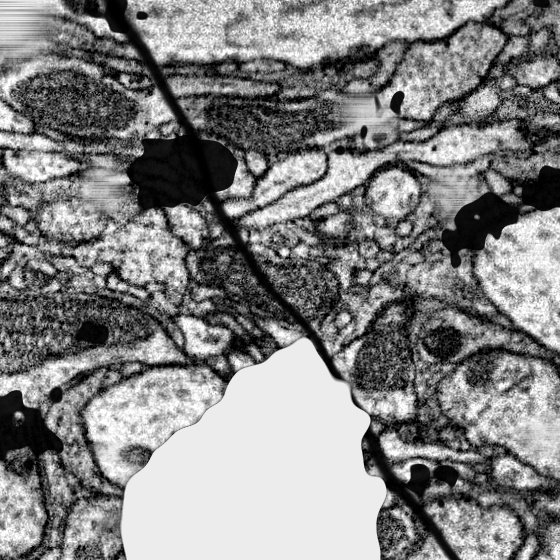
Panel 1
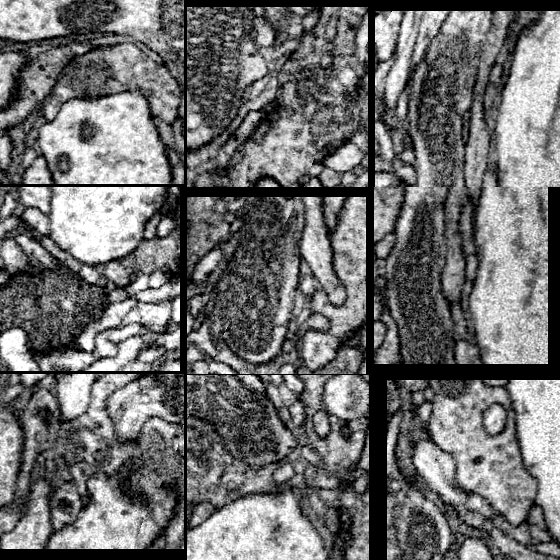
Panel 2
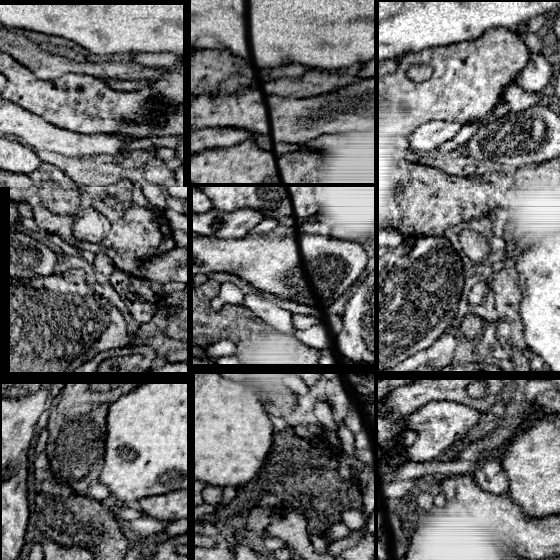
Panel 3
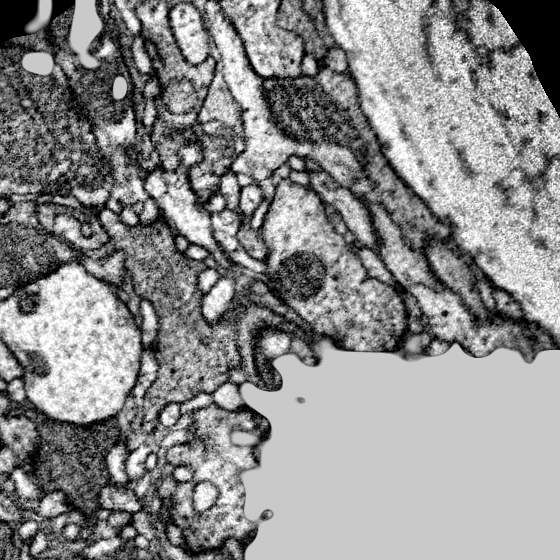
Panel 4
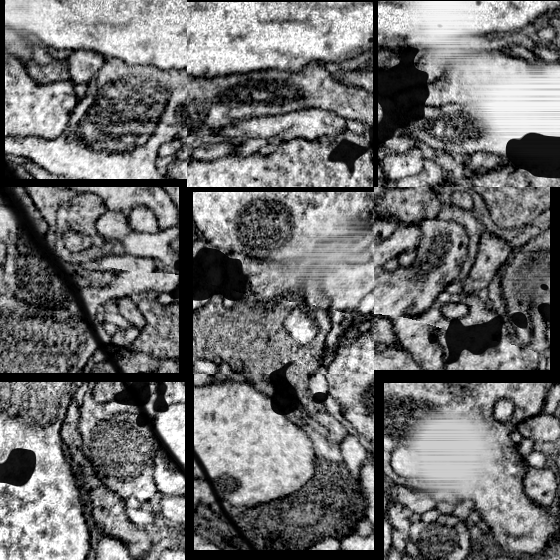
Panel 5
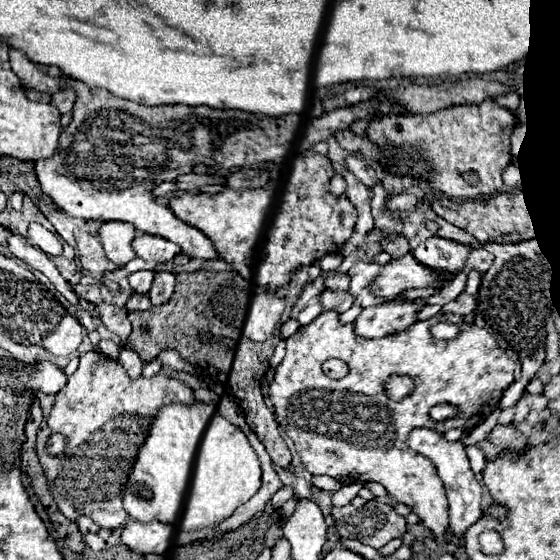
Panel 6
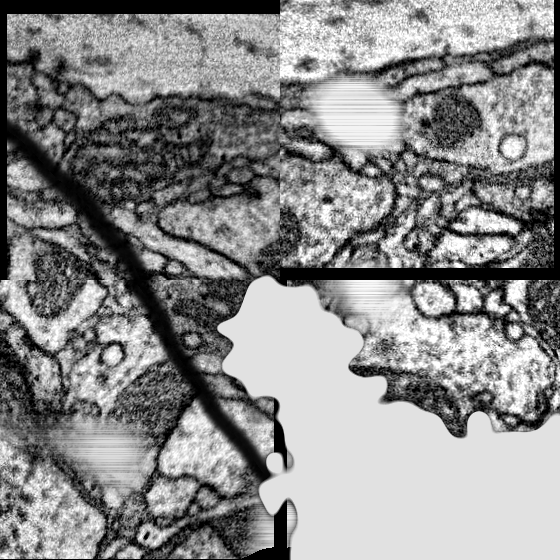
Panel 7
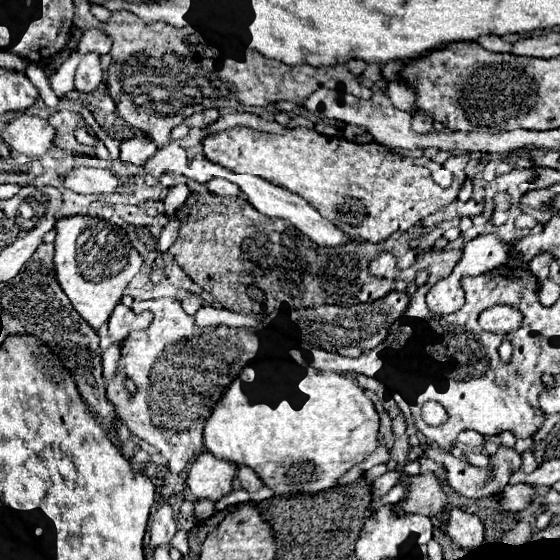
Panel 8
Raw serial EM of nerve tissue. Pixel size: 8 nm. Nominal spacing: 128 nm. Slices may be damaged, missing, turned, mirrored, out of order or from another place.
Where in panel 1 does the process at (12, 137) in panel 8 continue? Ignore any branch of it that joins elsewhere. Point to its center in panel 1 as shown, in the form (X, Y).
(33, 167)

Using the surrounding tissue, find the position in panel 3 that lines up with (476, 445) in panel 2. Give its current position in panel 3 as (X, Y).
(440, 84)

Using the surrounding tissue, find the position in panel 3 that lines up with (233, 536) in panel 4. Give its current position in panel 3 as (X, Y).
(424, 432)

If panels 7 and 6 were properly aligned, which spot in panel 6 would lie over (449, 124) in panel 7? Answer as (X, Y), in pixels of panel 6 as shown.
(410, 152)

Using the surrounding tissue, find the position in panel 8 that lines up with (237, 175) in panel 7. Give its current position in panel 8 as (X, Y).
(275, 112)

